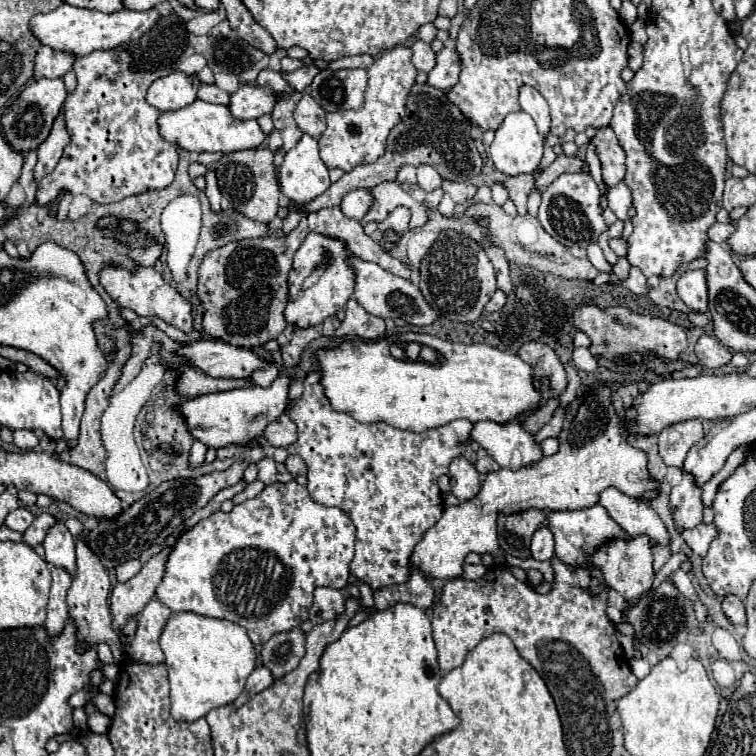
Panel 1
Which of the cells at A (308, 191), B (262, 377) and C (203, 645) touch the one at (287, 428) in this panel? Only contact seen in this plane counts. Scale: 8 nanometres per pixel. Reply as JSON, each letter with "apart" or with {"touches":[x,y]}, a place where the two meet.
{"A":"apart","B":"apart","C":"apart"}

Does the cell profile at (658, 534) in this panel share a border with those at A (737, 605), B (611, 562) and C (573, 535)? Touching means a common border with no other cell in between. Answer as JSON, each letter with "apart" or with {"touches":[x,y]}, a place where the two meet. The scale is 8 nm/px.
{"A":"apart","B":{"touches":[642,533]},"C":{"touches":[611,518]}}

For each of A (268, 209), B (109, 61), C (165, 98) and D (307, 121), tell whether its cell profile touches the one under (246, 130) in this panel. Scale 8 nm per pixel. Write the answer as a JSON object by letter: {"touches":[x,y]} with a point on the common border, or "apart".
{"A":{"touches":[245,150]},"B":{"touches":[163,136]},"C":{"touches":[181,108]},"D":"apart"}

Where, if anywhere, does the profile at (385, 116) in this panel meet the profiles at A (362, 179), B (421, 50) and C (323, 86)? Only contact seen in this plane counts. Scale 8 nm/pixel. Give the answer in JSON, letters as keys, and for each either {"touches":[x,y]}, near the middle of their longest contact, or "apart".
{"A":{"touches":[387,136]},"B":{"touches":[411,60]},"C":{"touches":[363,100]}}

